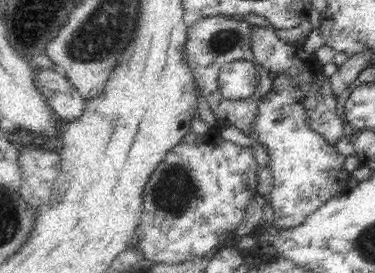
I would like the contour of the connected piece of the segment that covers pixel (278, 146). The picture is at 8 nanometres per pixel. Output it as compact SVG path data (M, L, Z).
M287 73L276 74L272 89L259 101L248 136L269 151L273 188L267 196L272 204L274 226L279 230L302 223L334 194L346 191L352 185L352 177L351 172L344 169L346 156L338 153L333 144L308 125L309 119L302 105L303 93L289 84Z

